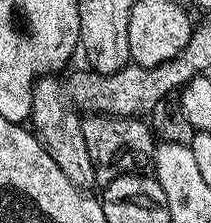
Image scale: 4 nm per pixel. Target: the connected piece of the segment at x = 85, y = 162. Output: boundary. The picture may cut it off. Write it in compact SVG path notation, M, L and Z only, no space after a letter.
M54 74L44 75L35 81L35 88L31 90L30 126L36 137L41 141L45 153L57 161L61 173L73 181L73 185L87 189L90 183L96 182L93 157L89 157L89 148L85 145L85 133L81 133L83 119L70 99L67 98L67 88L62 78Z

